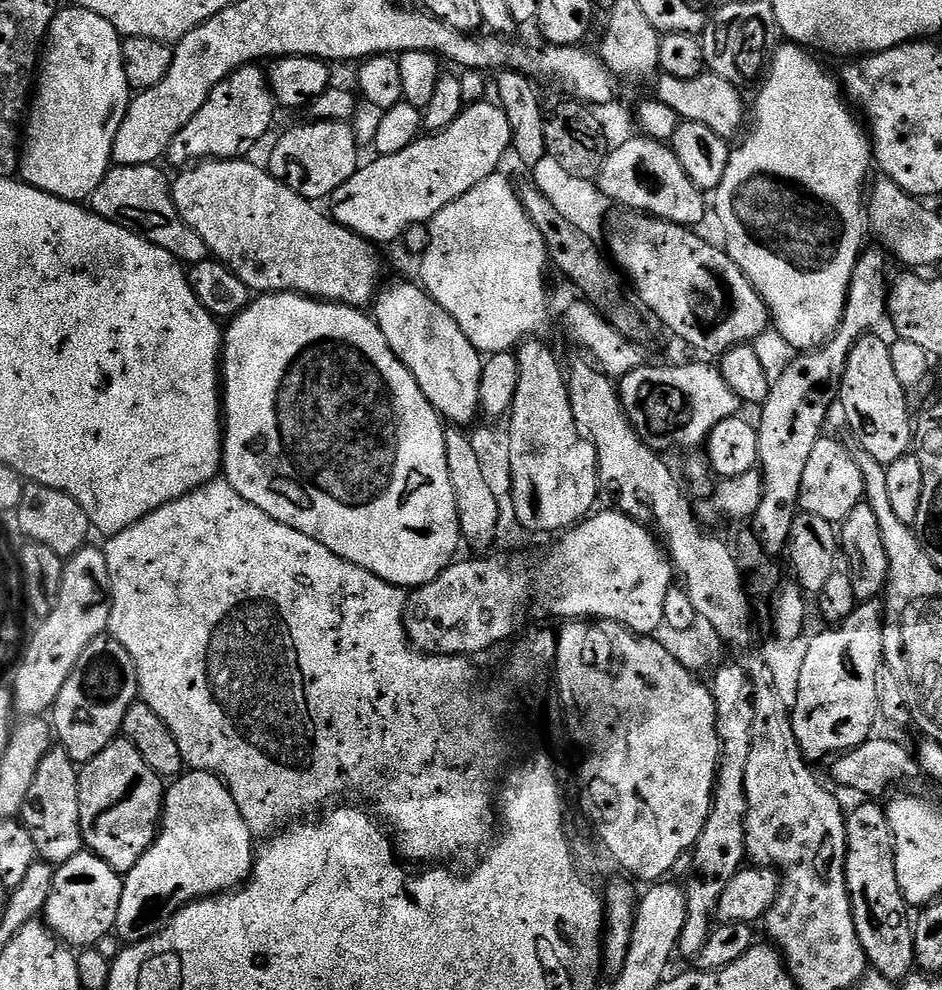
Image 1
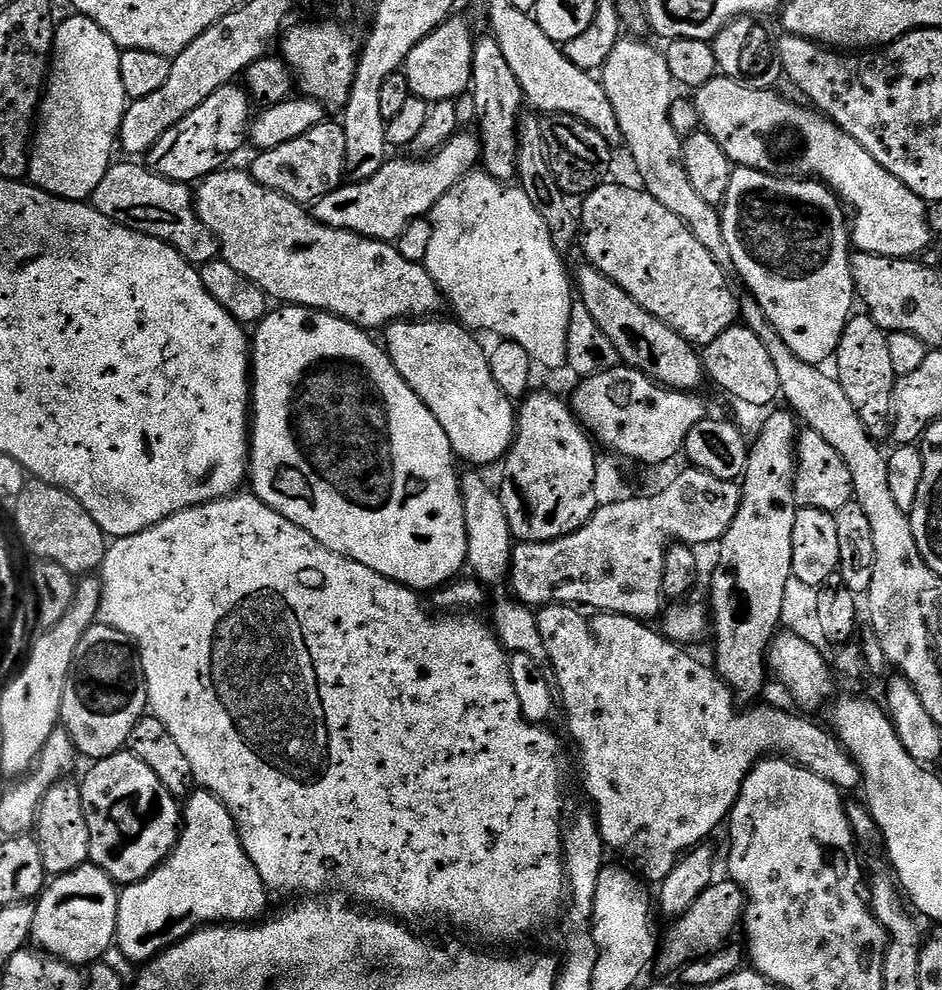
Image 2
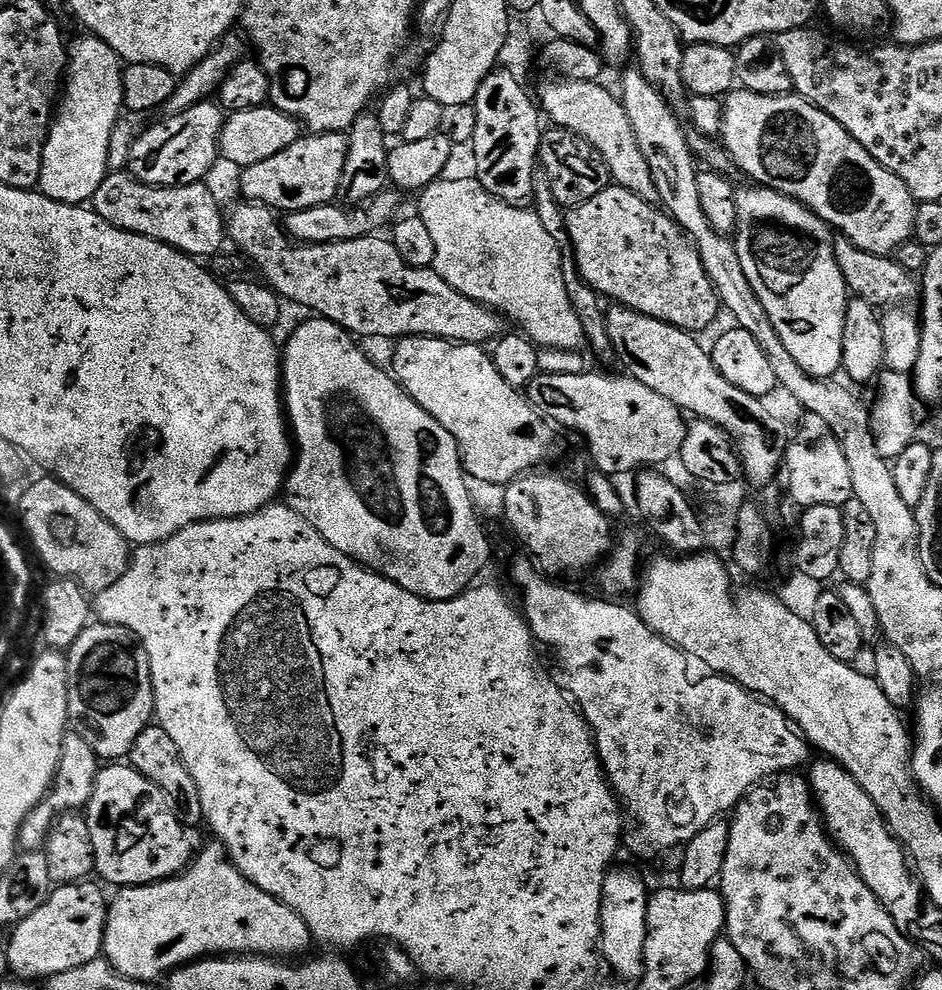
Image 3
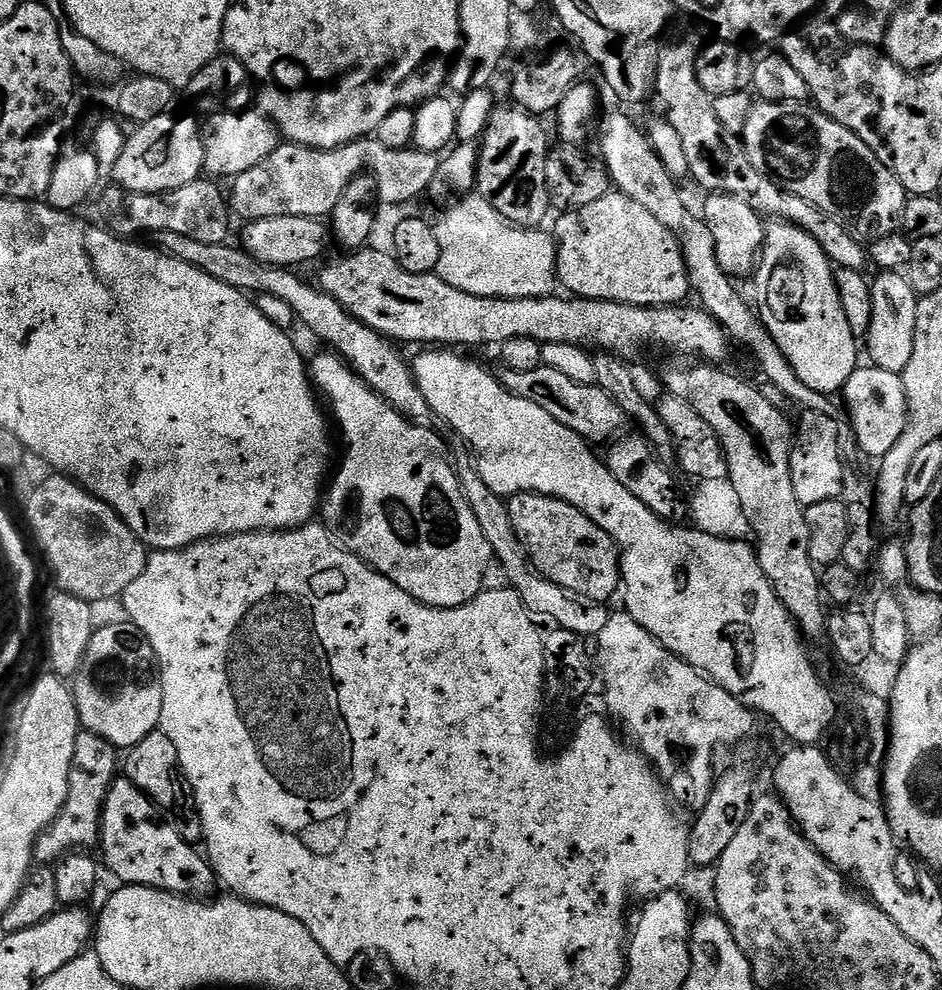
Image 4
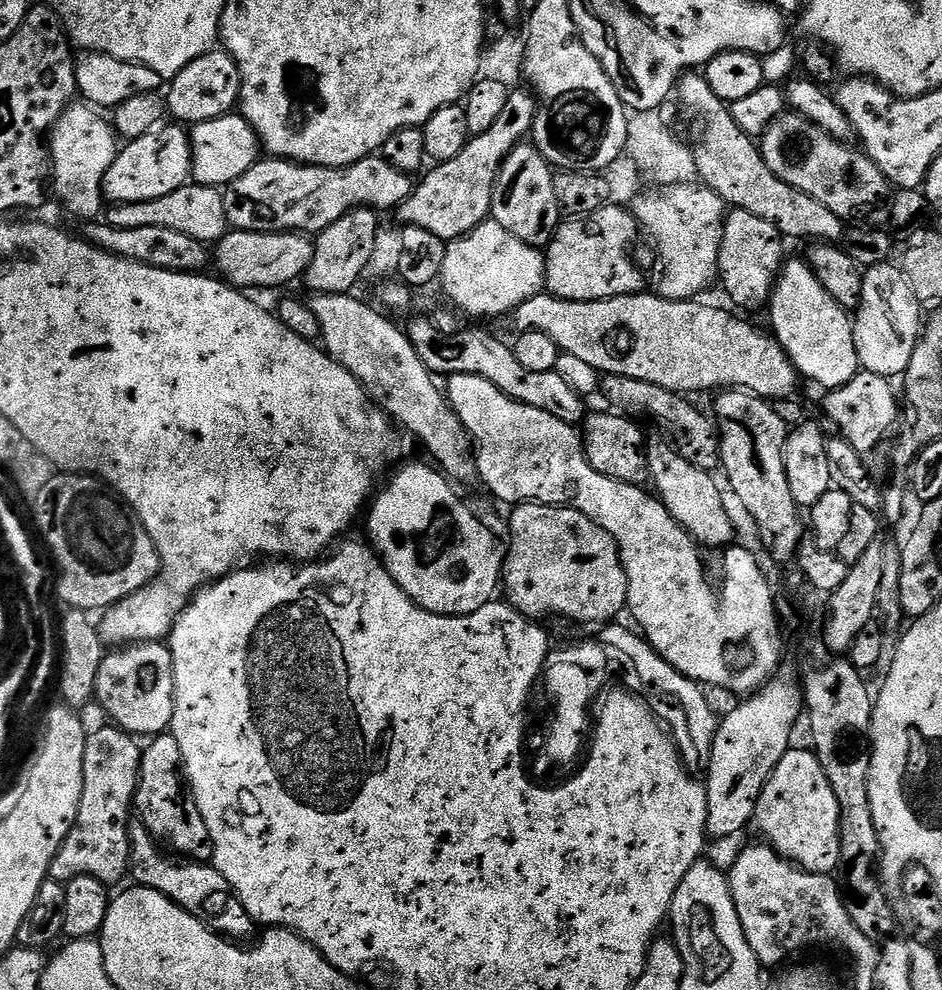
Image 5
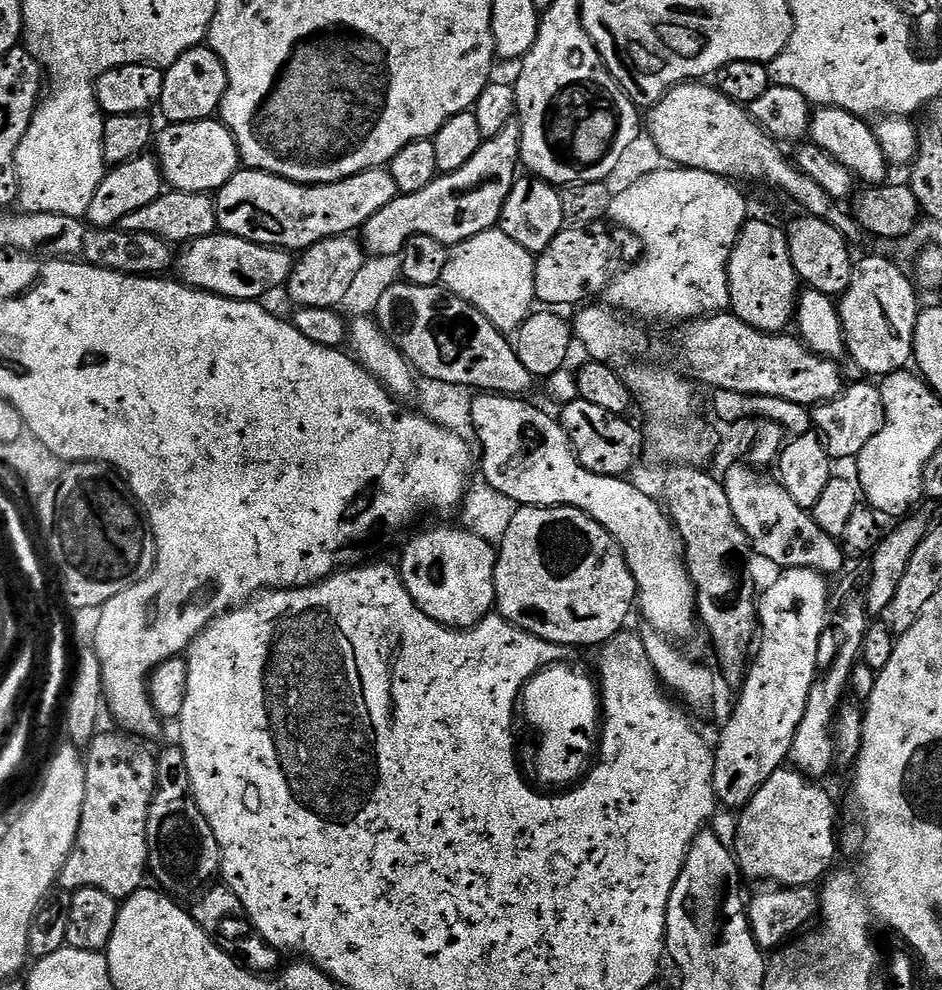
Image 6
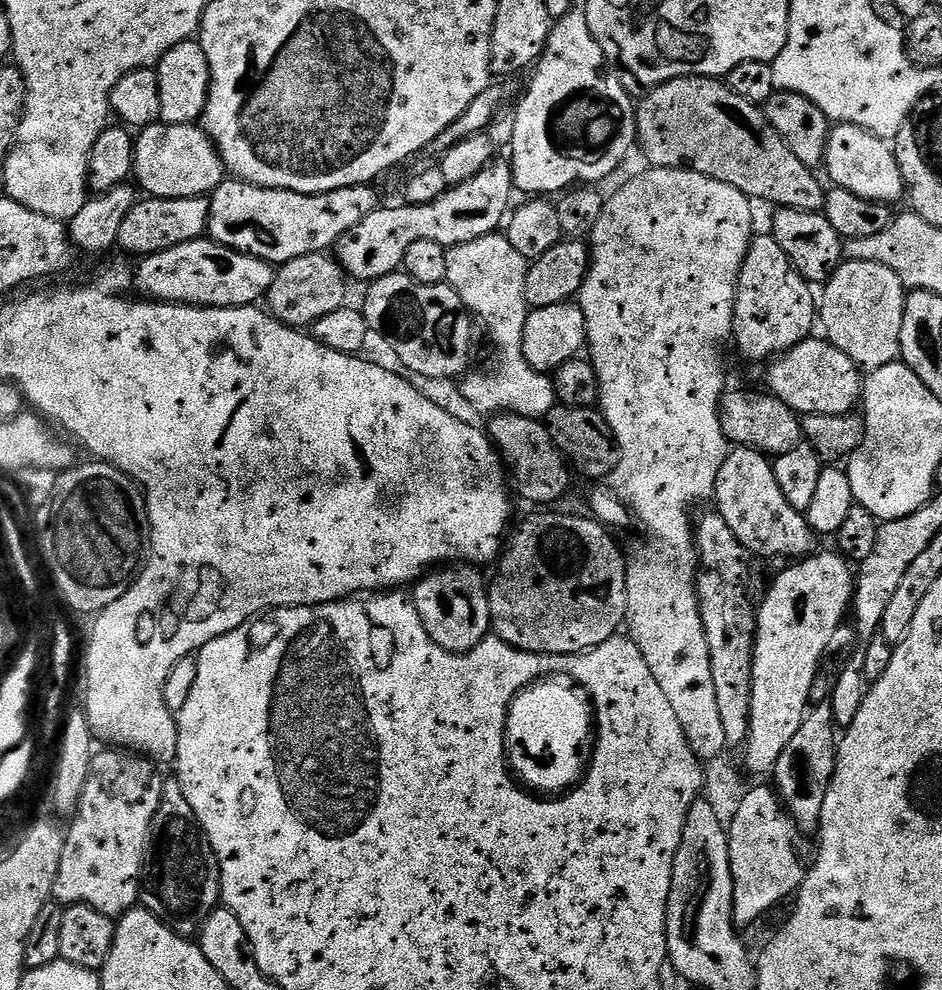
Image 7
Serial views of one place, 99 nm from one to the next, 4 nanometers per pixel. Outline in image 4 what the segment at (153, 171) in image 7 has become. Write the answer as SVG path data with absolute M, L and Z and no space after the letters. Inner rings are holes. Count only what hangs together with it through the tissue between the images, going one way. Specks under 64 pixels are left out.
M259 110L217 112L209 115L207 120L203 129L204 172L212 178L235 178L246 174L246 170L258 166L262 158L270 158L270 154L274 154L274 150L282 143L276 123Z

